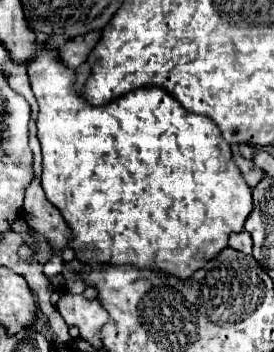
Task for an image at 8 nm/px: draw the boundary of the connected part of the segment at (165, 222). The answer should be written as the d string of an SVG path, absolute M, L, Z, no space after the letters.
M39 47L37 55L27 63L27 71L29 71L31 89L39 103L37 137L41 141L41 151L43 151L43 191L45 191L47 199L61 211L63 219L71 227L73 243L69 243L69 245L75 249L77 259L81 259L83 263L115 263L115 265L129 263L135 267L153 267L157 271L177 275L179 279L187 279L197 269L201 269L209 259L213 259L221 249L227 247L227 239L231 233L243 229L243 223L247 221L247 217L253 209L251 189L231 159L231 155L233 155L231 145L221 137L217 125L209 117L185 111L181 107L181 103L177 103L177 99L173 99L161 87L139 87L115 101L95 107L95 105L87 103L81 93L75 91L77 73L75 73L75 69L69 69L63 65L57 49L41 49Z

